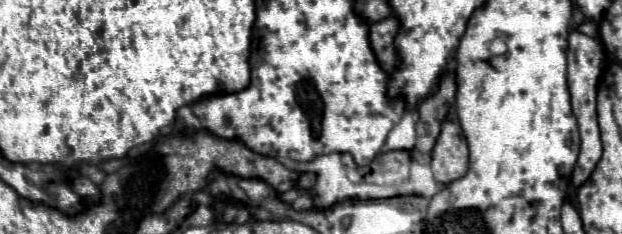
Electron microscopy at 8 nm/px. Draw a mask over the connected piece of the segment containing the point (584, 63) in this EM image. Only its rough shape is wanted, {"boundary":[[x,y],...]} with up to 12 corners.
{"boundary":[[569,35],[569,91],[581,151],[571,181],[585,183],[601,159],[595,111],[605,51]]}

